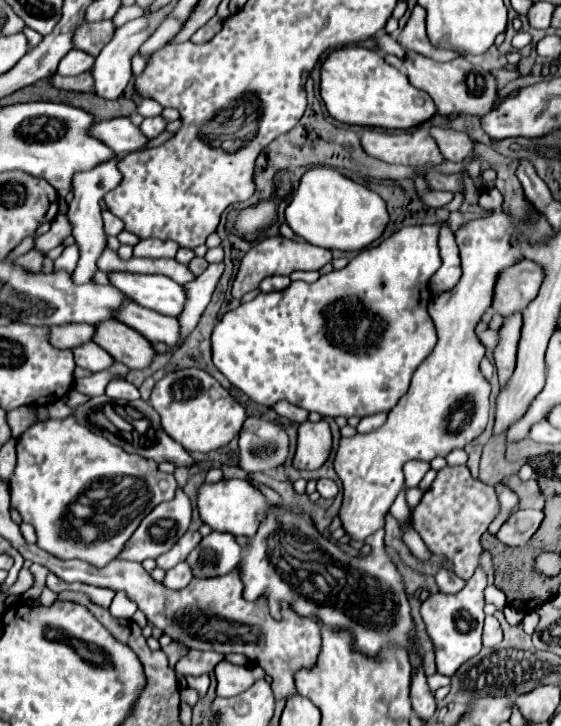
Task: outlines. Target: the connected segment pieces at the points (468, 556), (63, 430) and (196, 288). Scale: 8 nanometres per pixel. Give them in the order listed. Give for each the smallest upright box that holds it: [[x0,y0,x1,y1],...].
[[412,466,500,580],[10,416,176,566],[178,264,224,340]]

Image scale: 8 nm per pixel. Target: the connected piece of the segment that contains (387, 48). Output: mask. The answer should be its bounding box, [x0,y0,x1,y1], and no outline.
[376,34,406,60]

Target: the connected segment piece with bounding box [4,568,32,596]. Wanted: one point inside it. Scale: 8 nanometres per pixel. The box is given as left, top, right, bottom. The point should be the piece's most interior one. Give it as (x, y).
(24, 581)

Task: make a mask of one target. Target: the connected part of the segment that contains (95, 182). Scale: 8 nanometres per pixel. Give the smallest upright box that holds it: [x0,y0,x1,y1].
[68,154,124,284]

